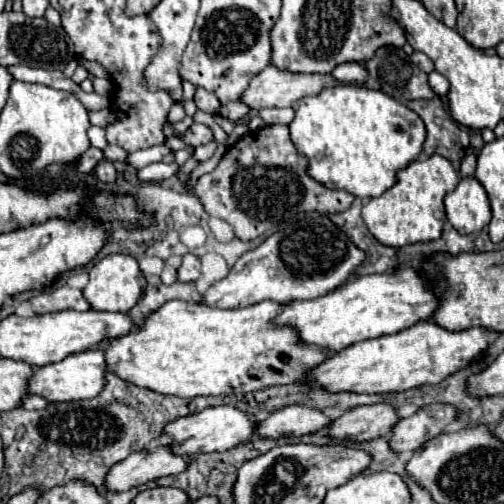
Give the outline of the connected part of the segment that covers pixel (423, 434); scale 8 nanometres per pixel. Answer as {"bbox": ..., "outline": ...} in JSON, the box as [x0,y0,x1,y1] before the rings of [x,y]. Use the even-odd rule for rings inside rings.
{"bbox":[390,406,458,452],"outline":[[[432,406],[432,416],[426,410],[420,410],[418,414],[410,418],[402,418],[394,426],[394,434],[390,438],[390,448],[394,452],[402,450],[418,450],[424,442],[438,436],[448,424],[452,424],[458,418],[458,410],[454,406]],[[442,408],[442,416],[440,416]]]}

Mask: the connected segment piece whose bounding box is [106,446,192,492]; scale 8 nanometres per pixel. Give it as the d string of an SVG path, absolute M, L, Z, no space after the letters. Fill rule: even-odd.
M154 446L144 452L134 452L126 460L114 464L108 472L108 488L114 492L158 480L162 476L180 474L190 466L190 456L178 456L170 446Z

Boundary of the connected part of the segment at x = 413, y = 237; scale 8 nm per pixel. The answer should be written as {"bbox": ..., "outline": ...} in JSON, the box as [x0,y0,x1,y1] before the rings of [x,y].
{"bbox":[362,154,458,248],"outline":[[[434,154],[428,156],[426,160],[416,160],[408,168],[398,172],[398,182],[390,190],[386,190],[382,196],[364,202],[362,208],[364,224],[380,244],[392,248],[436,240],[440,238],[442,226],[446,222],[444,196],[452,192],[456,184],[458,184],[458,174],[446,158]]]}

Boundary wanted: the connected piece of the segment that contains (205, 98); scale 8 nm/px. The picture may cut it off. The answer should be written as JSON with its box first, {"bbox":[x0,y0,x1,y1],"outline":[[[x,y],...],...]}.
{"bbox":[194,88,220,114],"outline":[[[196,88],[194,102],[196,102],[196,106],[198,106],[200,110],[204,110],[204,112],[210,112],[210,114],[214,114],[214,112],[220,108],[220,102],[218,102],[218,98],[216,98],[212,92],[204,90],[204,88]]]}

